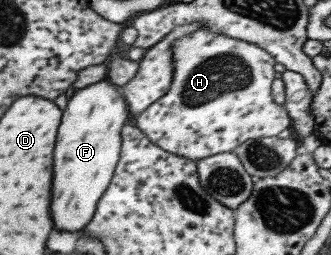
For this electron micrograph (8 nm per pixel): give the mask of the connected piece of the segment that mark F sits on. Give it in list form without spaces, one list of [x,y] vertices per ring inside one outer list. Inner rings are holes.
[[[106,79],[74,90],[67,99],[52,153],[50,217],[54,229],[76,233],[90,221],[119,158],[120,130],[130,121],[120,87],[110,84]]]

